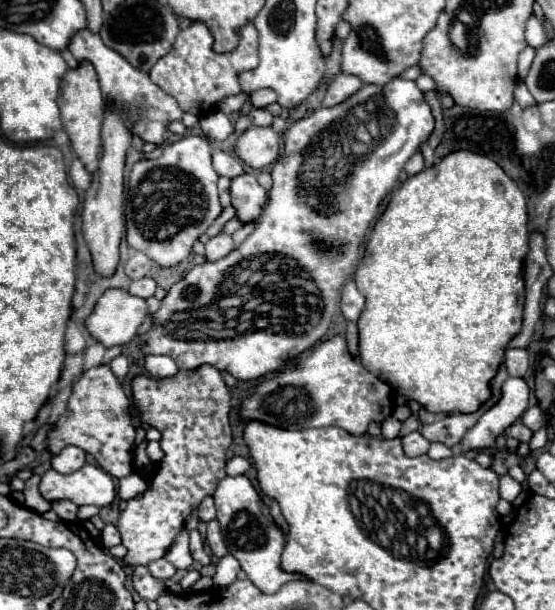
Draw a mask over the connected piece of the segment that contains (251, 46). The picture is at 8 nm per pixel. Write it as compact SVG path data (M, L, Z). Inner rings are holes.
M193 22L189 28L181 30L173 48L151 68L149 78L169 96L173 96L179 102L179 108L183 112L191 112L195 116L205 116L217 108L217 104L233 94L239 94L239 82L237 72L241 70L253 70L259 64L257 56L257 30L253 24L247 24L241 28L241 40L237 50L229 54L217 54L211 48L213 38L209 34L209 28L201 22Z

